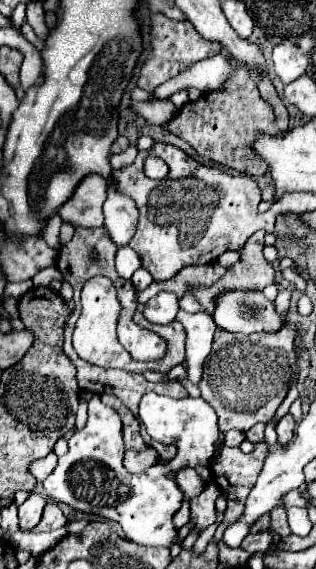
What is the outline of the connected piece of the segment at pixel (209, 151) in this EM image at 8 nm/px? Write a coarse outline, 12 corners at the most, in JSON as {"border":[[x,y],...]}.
{"border":[[246,68],[164,128],[204,160],[250,176],[252,150],[280,132]]}

